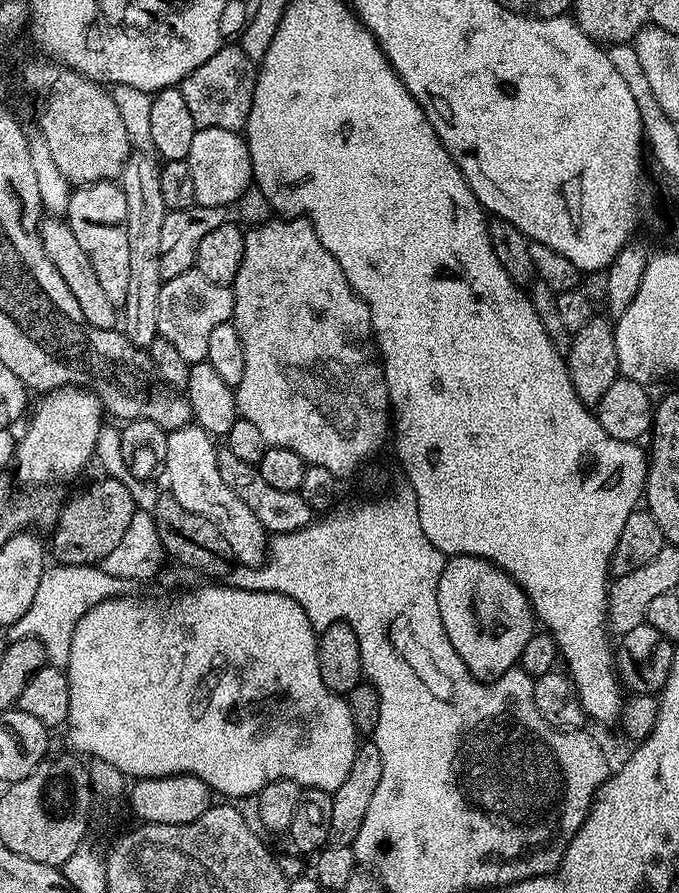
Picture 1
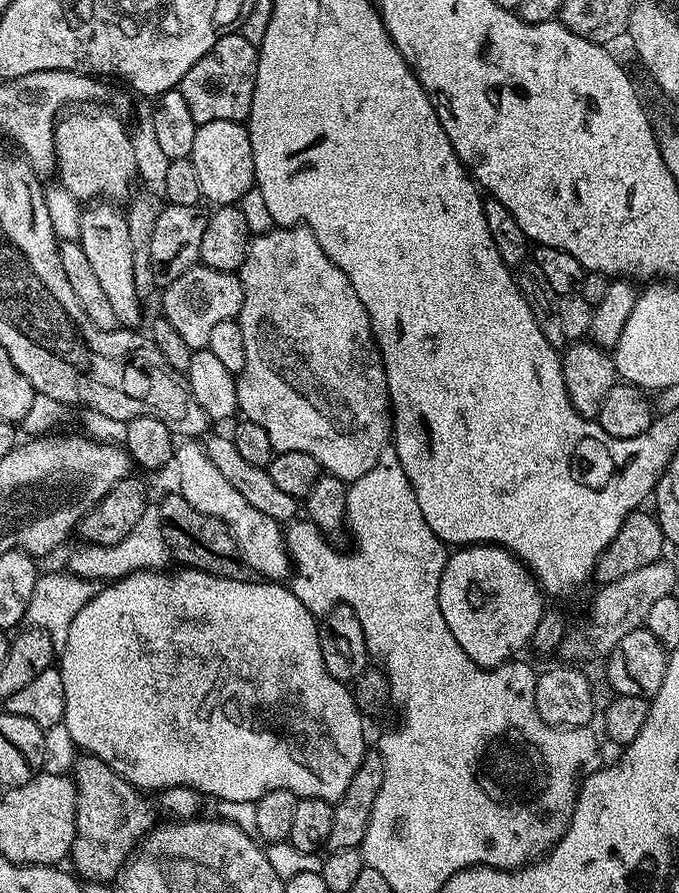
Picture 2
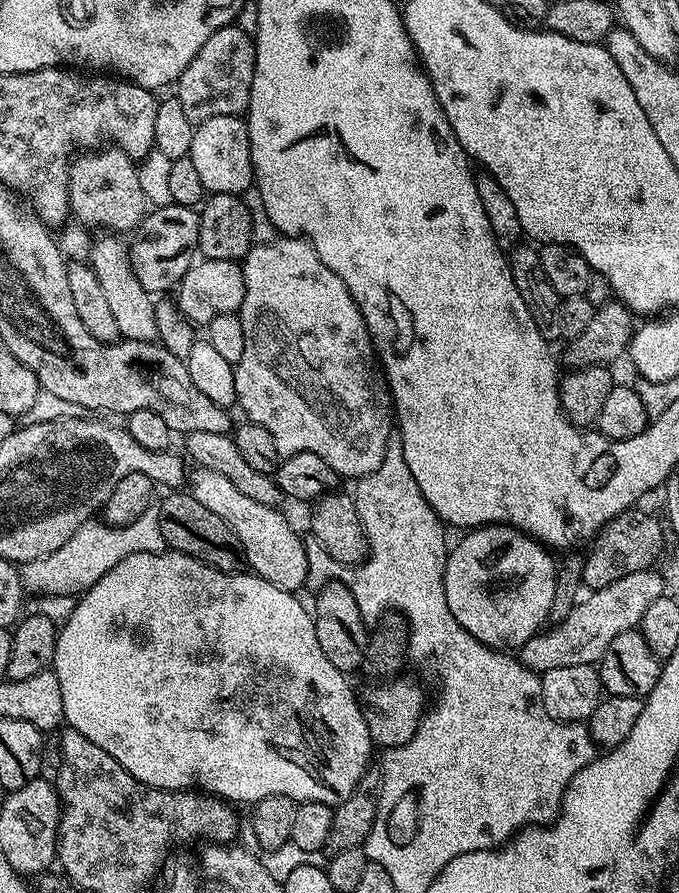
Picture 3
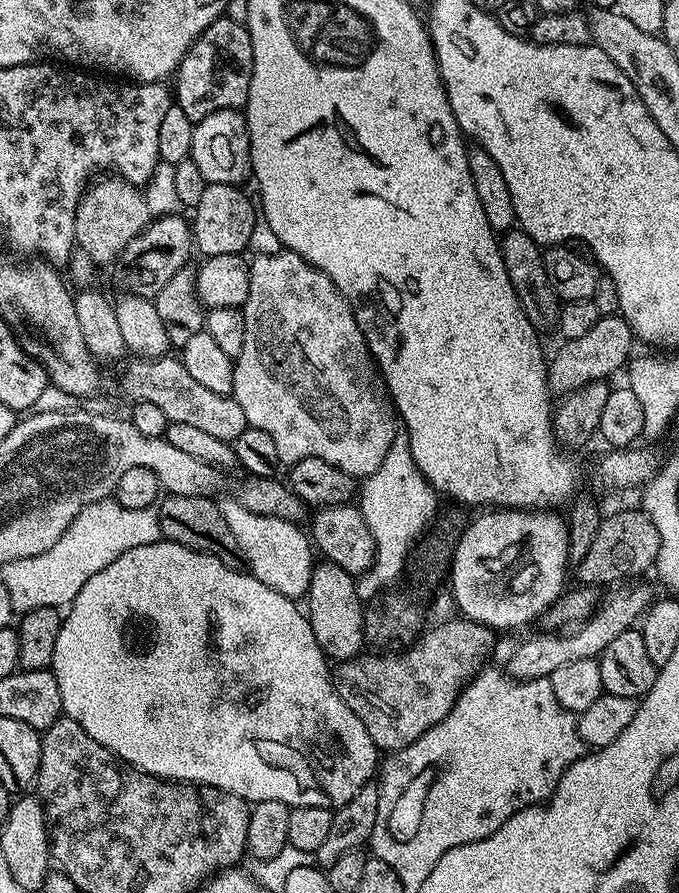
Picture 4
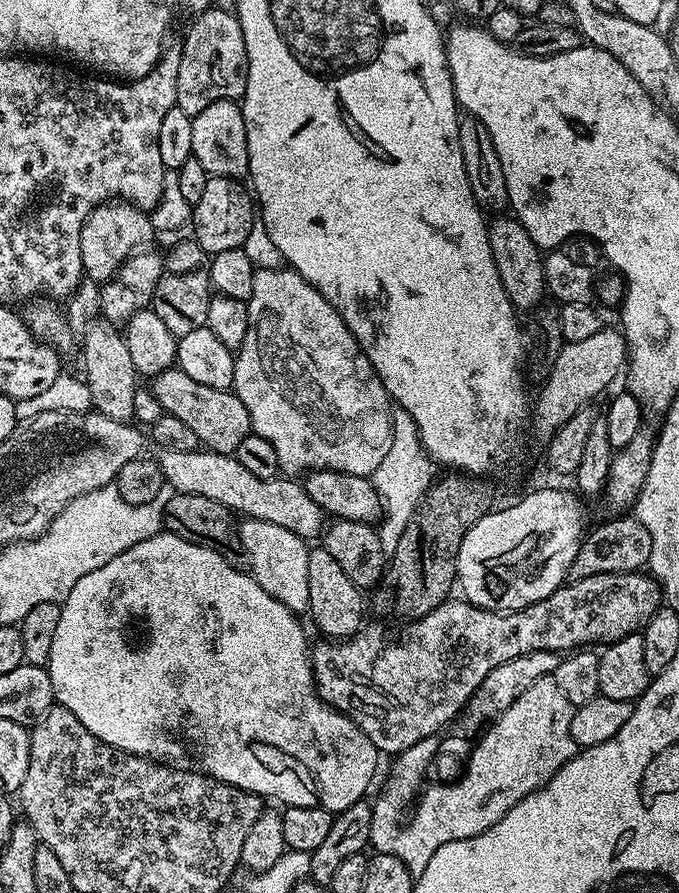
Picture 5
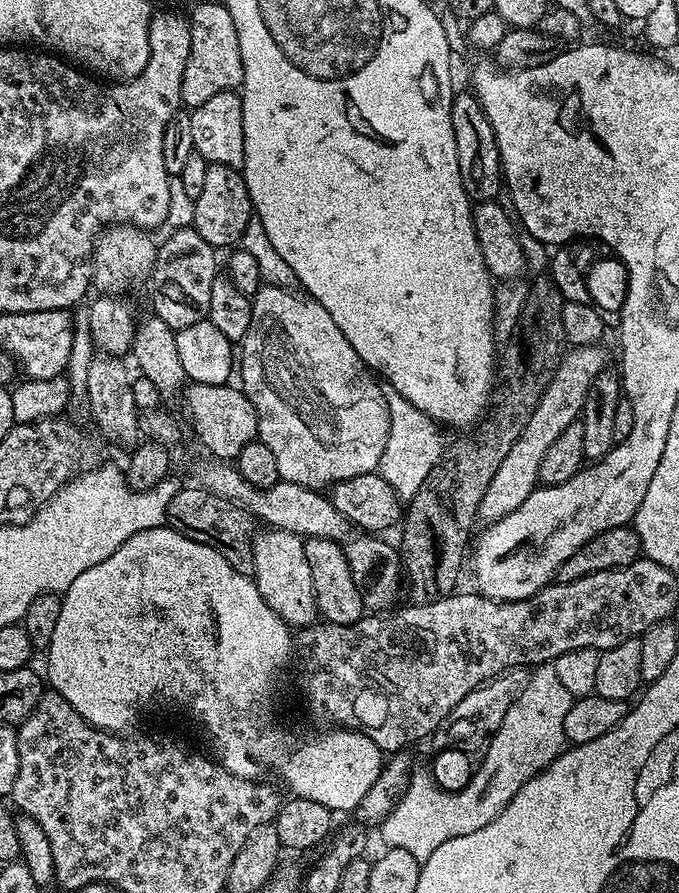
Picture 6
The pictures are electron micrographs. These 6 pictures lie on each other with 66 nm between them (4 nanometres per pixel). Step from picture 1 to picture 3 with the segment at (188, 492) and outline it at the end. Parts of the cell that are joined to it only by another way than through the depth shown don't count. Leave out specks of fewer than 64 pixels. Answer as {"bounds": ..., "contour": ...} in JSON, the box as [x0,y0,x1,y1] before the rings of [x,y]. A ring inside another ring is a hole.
{"bounds":[190,467,308,594],"contour":[[[197,467],[195,471],[196,473],[194,473],[193,476],[191,473],[190,476],[190,484],[192,480],[192,485],[190,485],[192,496],[194,498],[198,498],[198,502],[202,502],[202,506],[206,506],[206,510],[214,510],[214,514],[218,514],[218,518],[222,518],[222,522],[226,522],[226,526],[230,526],[230,530],[234,530],[234,534],[238,538],[238,542],[242,542],[242,550],[248,559],[248,568],[251,569],[255,575],[261,576],[266,582],[270,582],[282,590],[286,590],[293,594],[299,593],[301,591],[299,588],[302,586],[305,587],[305,585],[308,584],[308,555],[304,549],[305,541],[303,539],[300,540],[299,534],[292,529],[291,522],[288,521],[282,513],[280,513],[281,509],[279,507],[271,508],[270,506],[262,506],[262,502],[254,502],[254,498],[250,498],[246,494],[242,494],[242,490],[237,490],[234,486],[234,482],[230,482],[230,478],[222,478],[222,474],[214,474],[214,470]]]}

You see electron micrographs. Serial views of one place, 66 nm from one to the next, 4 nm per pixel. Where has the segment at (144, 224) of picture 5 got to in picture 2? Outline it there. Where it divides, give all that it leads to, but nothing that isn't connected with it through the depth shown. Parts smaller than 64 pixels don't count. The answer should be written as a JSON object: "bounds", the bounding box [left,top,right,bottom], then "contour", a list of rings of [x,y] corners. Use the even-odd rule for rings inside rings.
{"bounds":[54,106,137,202],"contour":[[[76,106],[65,111],[57,119],[54,146],[56,147],[56,172],[60,176],[59,187],[79,202],[120,202],[137,179],[134,162],[134,146],[129,129],[124,129],[119,118],[108,106]]]}

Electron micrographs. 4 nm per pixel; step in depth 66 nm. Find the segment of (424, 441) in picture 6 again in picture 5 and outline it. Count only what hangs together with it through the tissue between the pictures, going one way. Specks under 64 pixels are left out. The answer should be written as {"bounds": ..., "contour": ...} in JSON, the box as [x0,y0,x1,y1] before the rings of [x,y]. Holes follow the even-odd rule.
{"bounds":[370,408,434,554],"contour":[[[396,408],[392,413],[390,450],[386,454],[386,458],[382,458],[378,470],[374,470],[370,477],[372,485],[376,487],[380,495],[382,519],[379,521],[378,531],[385,553],[391,554],[396,549],[398,540],[402,538],[402,530],[406,530],[417,506],[432,487],[434,483],[432,468],[434,469],[434,461],[422,446],[414,418],[410,418],[410,414],[406,414],[406,410]]]}

